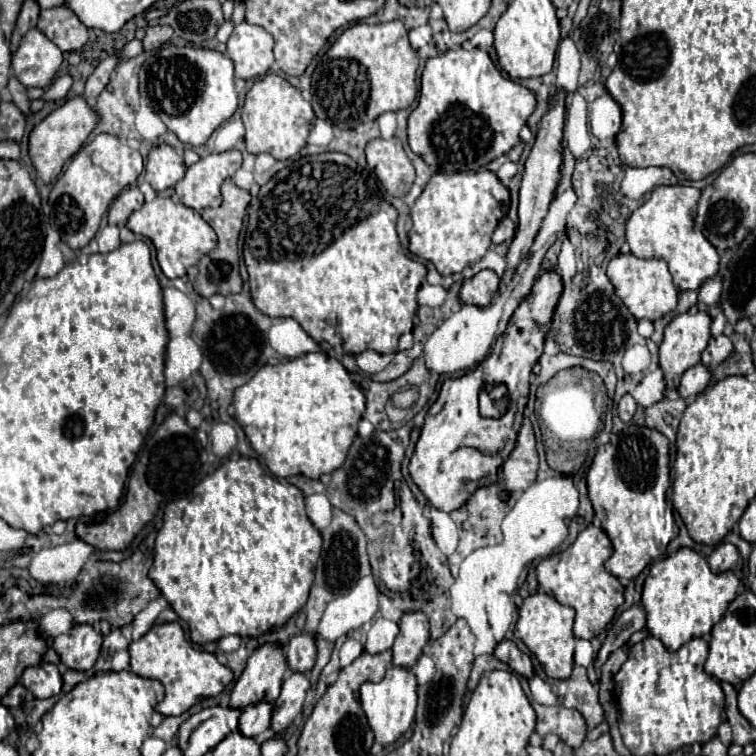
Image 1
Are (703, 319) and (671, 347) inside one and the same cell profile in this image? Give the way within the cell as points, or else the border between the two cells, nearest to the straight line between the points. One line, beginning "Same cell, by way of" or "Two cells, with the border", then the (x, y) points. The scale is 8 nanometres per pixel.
Same cell, by way of (674, 327)

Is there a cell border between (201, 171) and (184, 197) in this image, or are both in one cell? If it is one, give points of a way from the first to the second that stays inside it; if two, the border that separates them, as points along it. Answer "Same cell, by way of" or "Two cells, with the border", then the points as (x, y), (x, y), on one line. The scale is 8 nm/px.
Same cell, by way of (187, 187)

